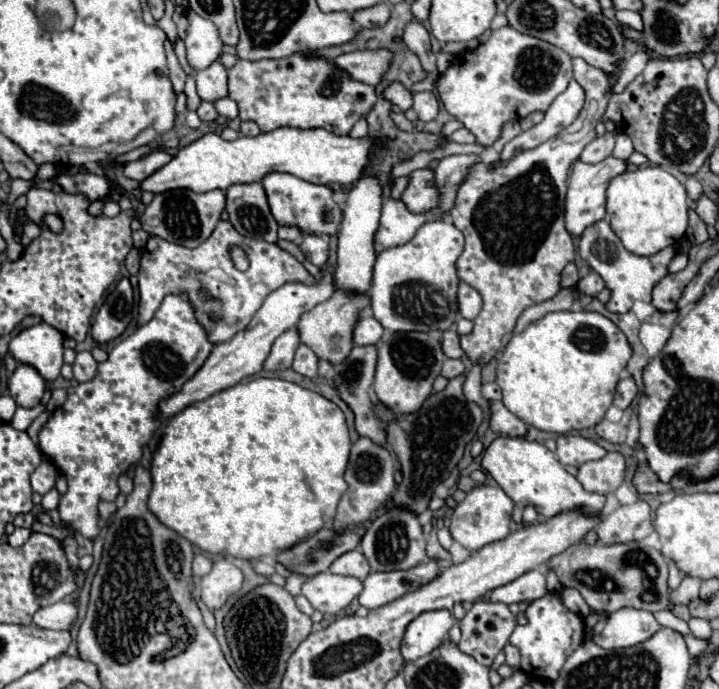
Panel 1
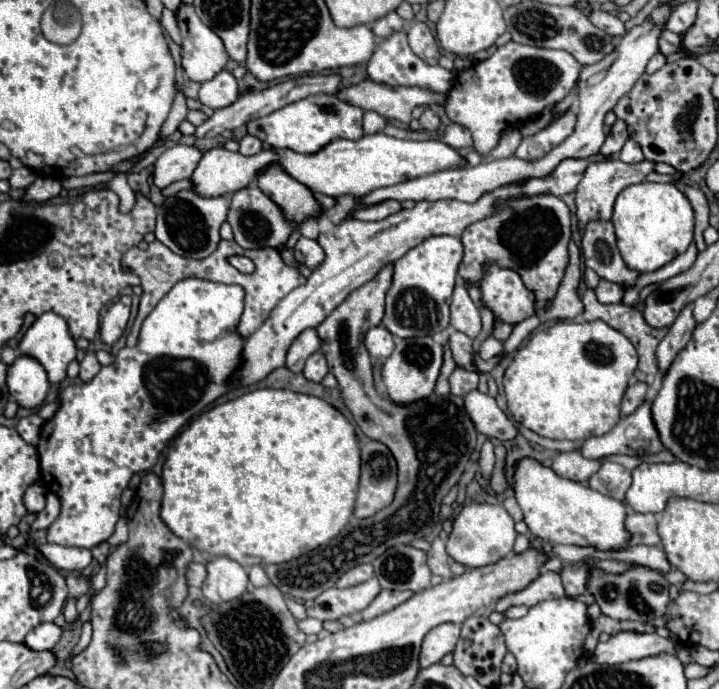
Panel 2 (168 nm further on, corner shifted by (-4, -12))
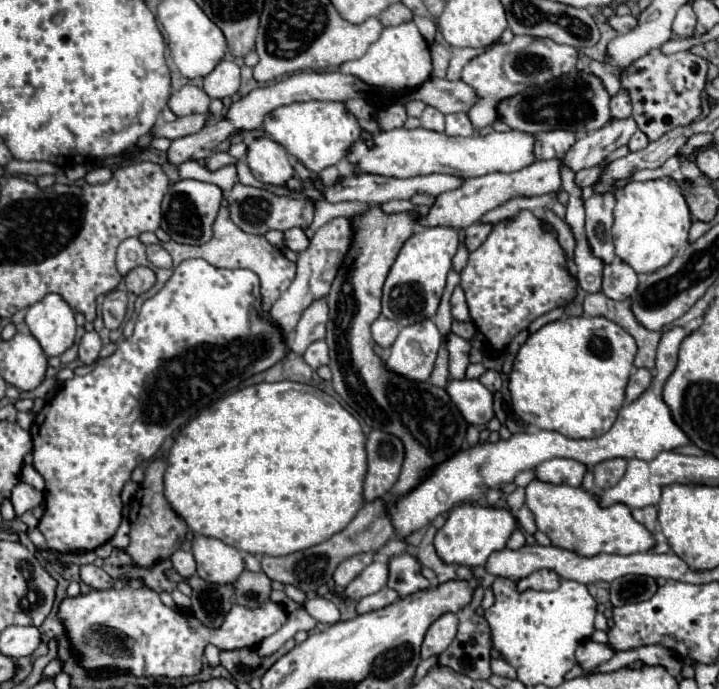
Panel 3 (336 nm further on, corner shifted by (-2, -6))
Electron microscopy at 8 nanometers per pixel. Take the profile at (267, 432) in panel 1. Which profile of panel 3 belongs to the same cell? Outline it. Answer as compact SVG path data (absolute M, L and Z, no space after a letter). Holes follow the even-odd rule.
M260 382L224 396L176 436L168 454L164 496L198 536L218 538L250 554L286 556L324 542L362 508L364 440L360 422L326 392L300 382Z

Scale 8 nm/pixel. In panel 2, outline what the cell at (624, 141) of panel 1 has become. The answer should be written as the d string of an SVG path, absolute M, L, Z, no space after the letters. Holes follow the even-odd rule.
M632 138L626 140L626 144L624 144L624 148L620 150L618 158L620 158L622 162L628 162L628 164L632 164L632 162L642 162L642 160L644 160L640 146L638 146Z

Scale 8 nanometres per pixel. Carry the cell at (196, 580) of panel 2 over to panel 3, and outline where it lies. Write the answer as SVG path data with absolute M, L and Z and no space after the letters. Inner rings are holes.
M176 550L170 560L172 560L172 564L174 564L174 570L176 570L182 578L192 578L192 576L196 574L196 560L194 560L192 552Z

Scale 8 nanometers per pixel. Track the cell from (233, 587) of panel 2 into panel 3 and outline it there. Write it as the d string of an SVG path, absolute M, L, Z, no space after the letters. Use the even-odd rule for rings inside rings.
M196 536L192 552L198 564L198 576L210 584L234 584L246 570L242 554L222 540Z

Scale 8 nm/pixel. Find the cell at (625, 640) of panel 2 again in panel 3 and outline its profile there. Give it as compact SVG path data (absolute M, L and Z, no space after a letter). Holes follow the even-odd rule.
M586 640L578 646L576 650L576 660L582 666L584 672L590 672L602 664L606 664L612 656L616 654L616 650L610 644L600 644L594 640Z

